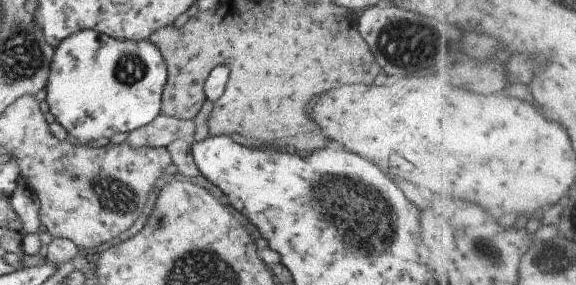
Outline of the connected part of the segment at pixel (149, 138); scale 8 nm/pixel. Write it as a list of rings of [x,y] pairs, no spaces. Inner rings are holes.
[[[159,114],[148,125],[132,131],[125,142],[128,147],[166,147],[176,139],[190,139],[194,134],[191,120],[180,120]]]

